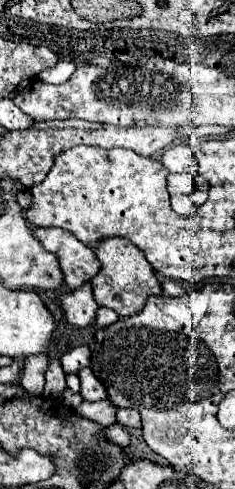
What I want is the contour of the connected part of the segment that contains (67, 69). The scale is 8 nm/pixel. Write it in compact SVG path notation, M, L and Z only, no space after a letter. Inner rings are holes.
M58 61L56 67L52 67L48 71L42 71L38 75L38 79L44 81L44 83L64 83L74 71L76 71L76 63L74 61Z

